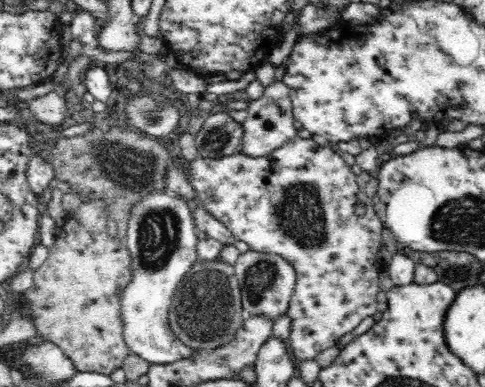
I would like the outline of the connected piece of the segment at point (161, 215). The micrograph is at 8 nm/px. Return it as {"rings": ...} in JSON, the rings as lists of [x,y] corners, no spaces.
{"rings":[[[167,190],[167,192],[150,195],[138,203],[129,218],[125,243],[130,254],[131,276],[125,288],[118,294],[119,320],[122,322],[122,337],[128,353],[140,356],[150,364],[171,364],[195,351],[184,346],[169,325],[169,306],[177,286],[198,260],[196,246],[199,240],[197,240],[192,217],[193,206]]]}

